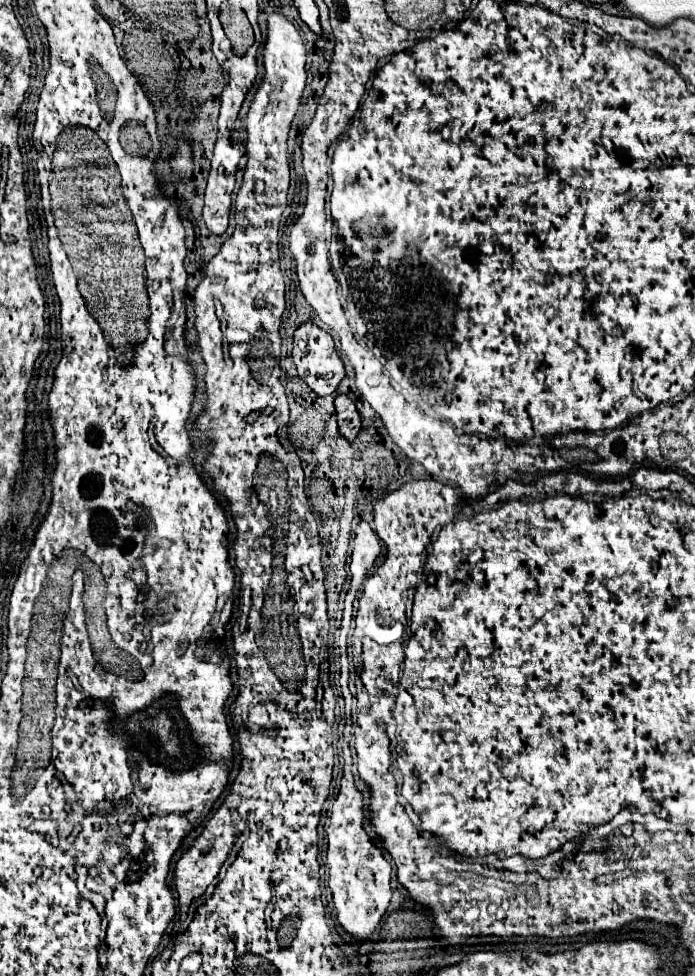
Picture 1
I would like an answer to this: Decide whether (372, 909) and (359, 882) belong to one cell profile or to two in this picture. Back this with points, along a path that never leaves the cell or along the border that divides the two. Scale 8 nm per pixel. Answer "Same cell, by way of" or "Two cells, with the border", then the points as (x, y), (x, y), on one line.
Same cell, by way of (360, 897)

